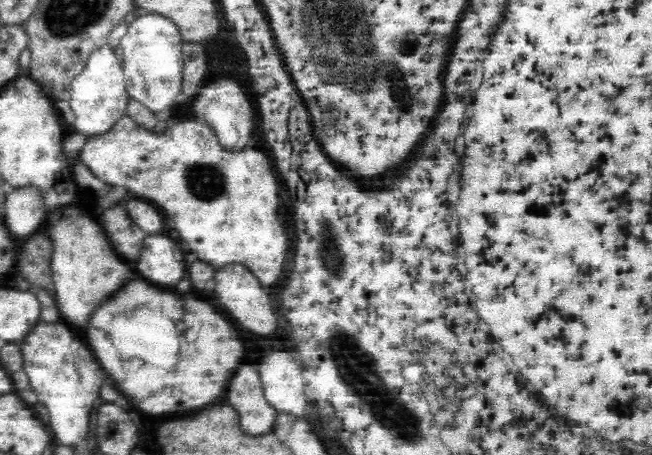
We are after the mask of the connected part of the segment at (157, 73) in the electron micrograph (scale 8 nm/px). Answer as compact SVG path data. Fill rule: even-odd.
M161 14L137 16L115 48L123 66L127 93L152 112L171 108L181 99L183 58L181 32L173 20Z

